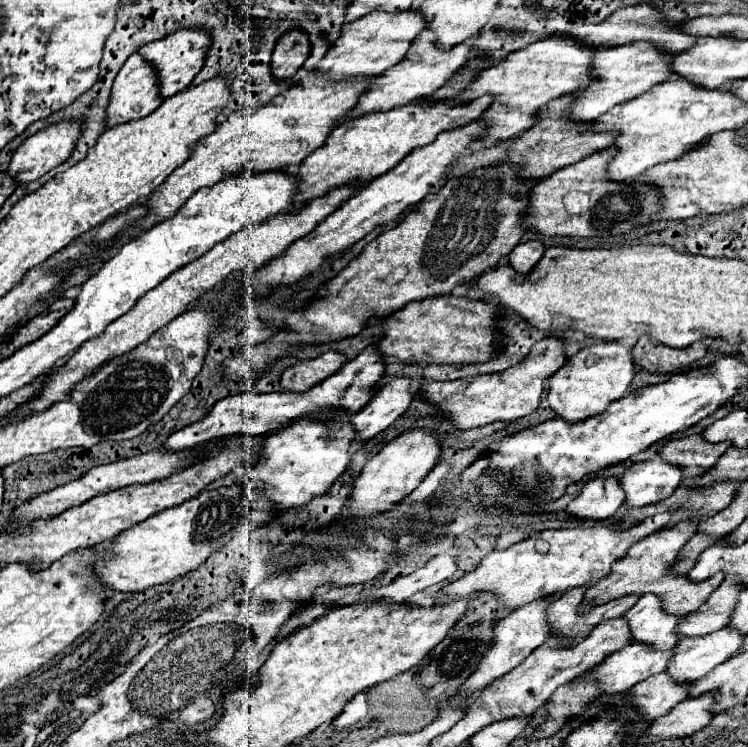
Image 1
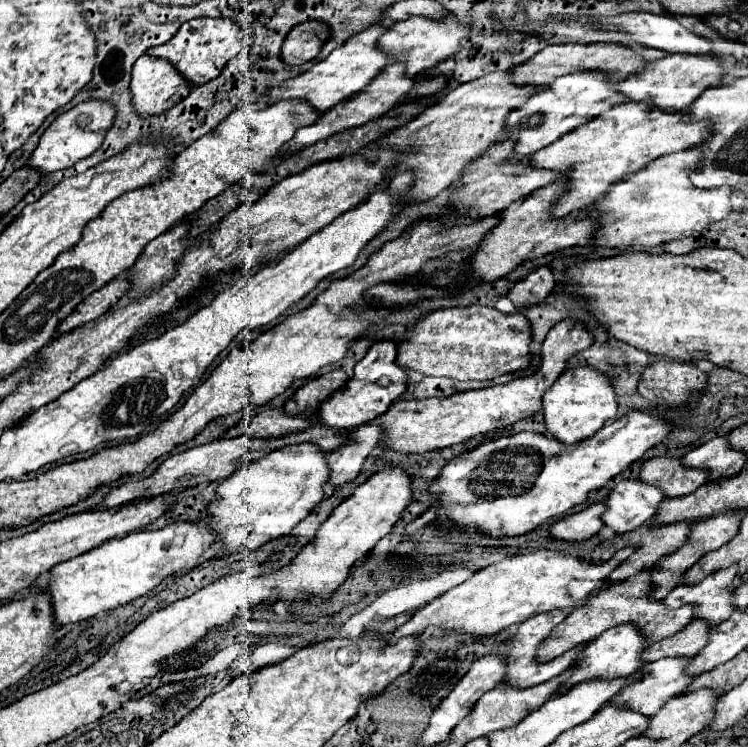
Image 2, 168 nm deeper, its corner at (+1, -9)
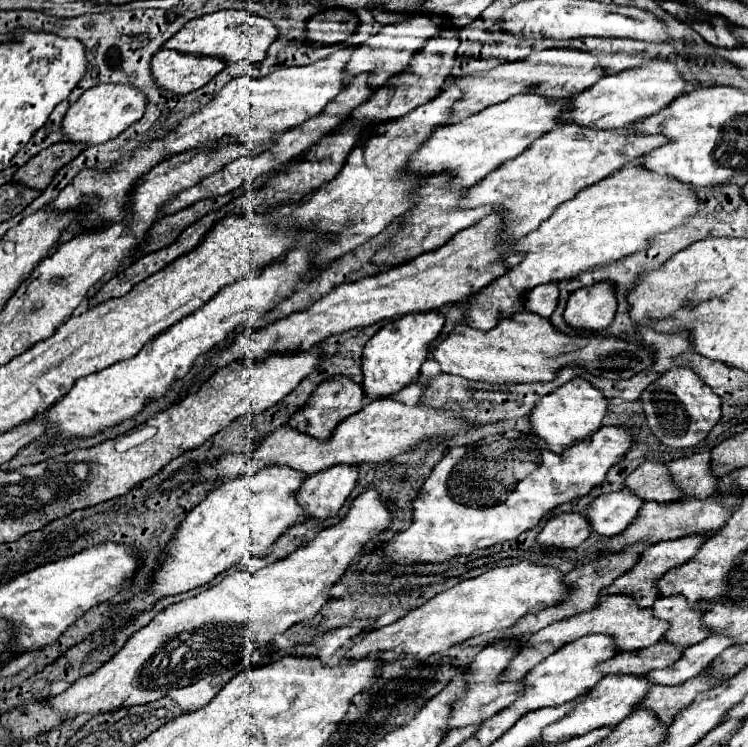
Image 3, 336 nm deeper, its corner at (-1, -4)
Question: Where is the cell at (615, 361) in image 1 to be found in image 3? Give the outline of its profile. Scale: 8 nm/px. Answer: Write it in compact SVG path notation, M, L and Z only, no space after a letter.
M574 378L534 404L530 414L532 432L542 440L546 440L552 452L562 452L564 448L584 440L590 432L596 432L606 414L606 408L608 408L608 400L602 396L600 390L596 390L584 378Z

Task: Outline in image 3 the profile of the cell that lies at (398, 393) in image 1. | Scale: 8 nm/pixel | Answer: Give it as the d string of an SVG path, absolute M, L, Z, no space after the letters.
M332 466L308 476L298 490L298 504L302 504L306 518L318 522L334 518L352 492L356 478L356 466Z

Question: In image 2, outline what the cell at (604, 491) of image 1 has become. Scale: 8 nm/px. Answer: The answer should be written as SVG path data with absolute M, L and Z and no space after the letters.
M592 503L574 515L566 515L550 527L550 535L564 541L590 539L604 527L602 515L606 513L606 509L606 503Z

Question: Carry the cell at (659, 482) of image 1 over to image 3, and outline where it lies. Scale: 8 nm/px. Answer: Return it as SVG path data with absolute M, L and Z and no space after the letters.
M628 488L620 492L610 492L598 496L584 512L592 532L600 536L616 536L626 530L626 526L636 518L640 506L644 504L642 498L634 496Z

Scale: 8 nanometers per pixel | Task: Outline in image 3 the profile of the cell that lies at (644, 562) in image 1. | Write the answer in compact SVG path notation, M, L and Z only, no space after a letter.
M626 594L604 596L596 608L576 614L572 618L560 620L560 622L554 622L554 624L542 628L540 632L532 634L528 638L528 642L524 642L522 648L518 650L518 656L514 656L514 660L510 662L510 668L506 668L506 672L502 672L502 680L510 680L510 682L522 680L532 666L540 664L544 658L558 652L564 644L570 644L588 634L612 636L614 642L618 644L618 652L634 652L638 648L646 648L646 646L652 646L658 640L662 640L662 634L666 632L666 628L668 628L668 624L654 618L650 608L638 608L636 600L632 596L626 596Z

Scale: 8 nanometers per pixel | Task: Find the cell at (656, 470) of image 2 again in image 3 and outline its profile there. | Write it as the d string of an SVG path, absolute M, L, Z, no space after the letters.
M644 462L628 478L626 488L644 496L646 502L672 502L682 496L682 492L670 482L668 470L660 462Z

